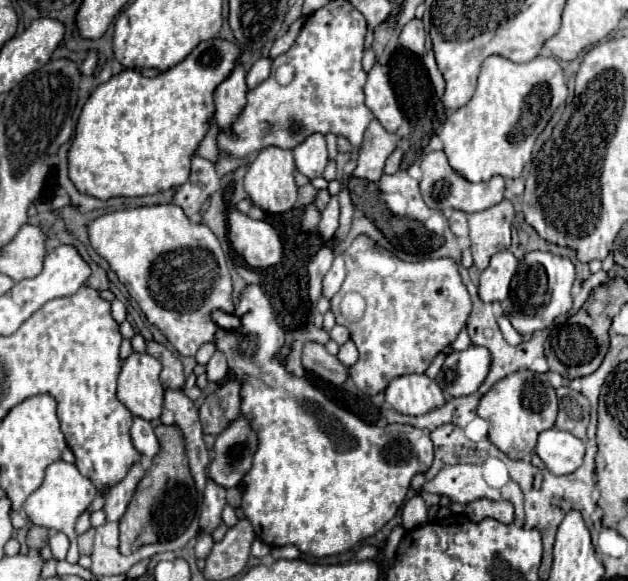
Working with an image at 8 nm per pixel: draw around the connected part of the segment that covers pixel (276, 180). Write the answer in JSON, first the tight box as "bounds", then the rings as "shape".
{"bounds":[245,146,297,214],"shape":[[[275,146],[265,148],[251,162],[251,166],[245,174],[245,190],[247,190],[249,198],[261,210],[265,210],[269,214],[283,214],[283,212],[291,210],[297,200],[297,184],[295,184],[293,172],[295,172],[295,162],[293,162],[291,150],[283,150],[283,148],[275,148]]]}

